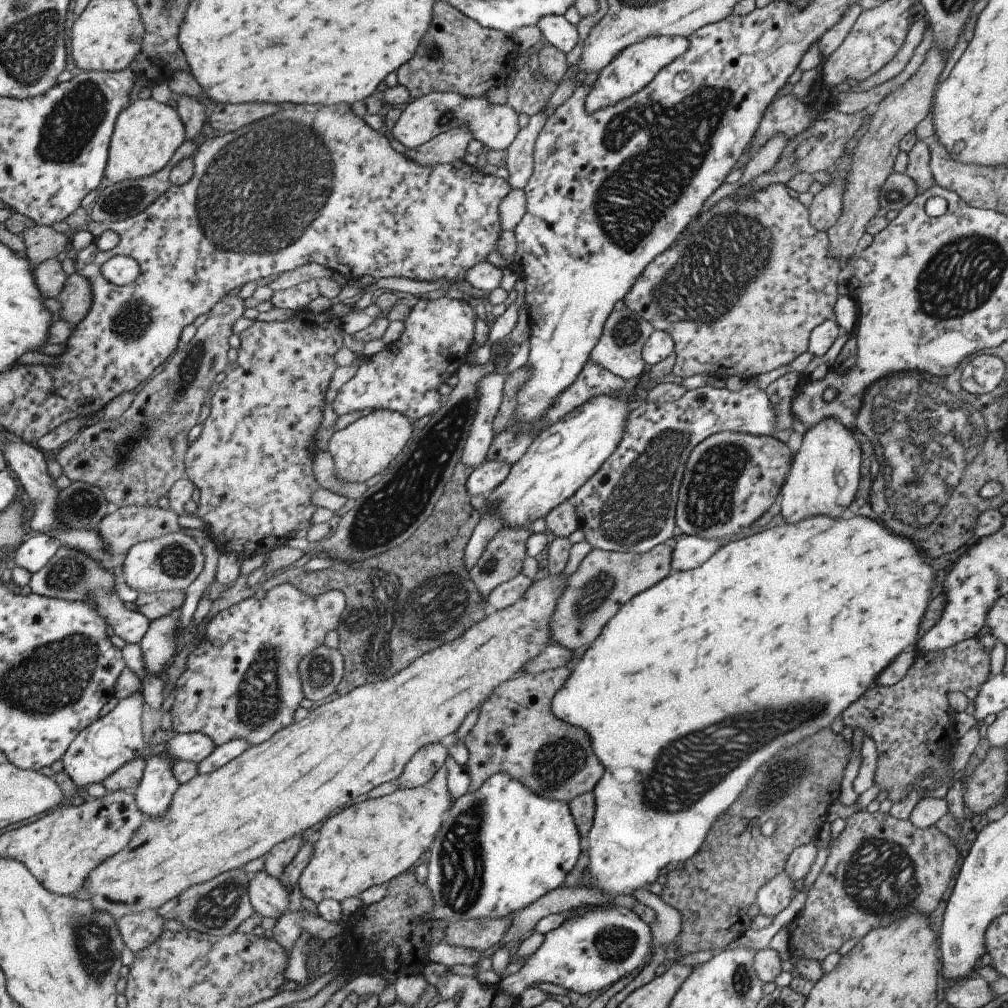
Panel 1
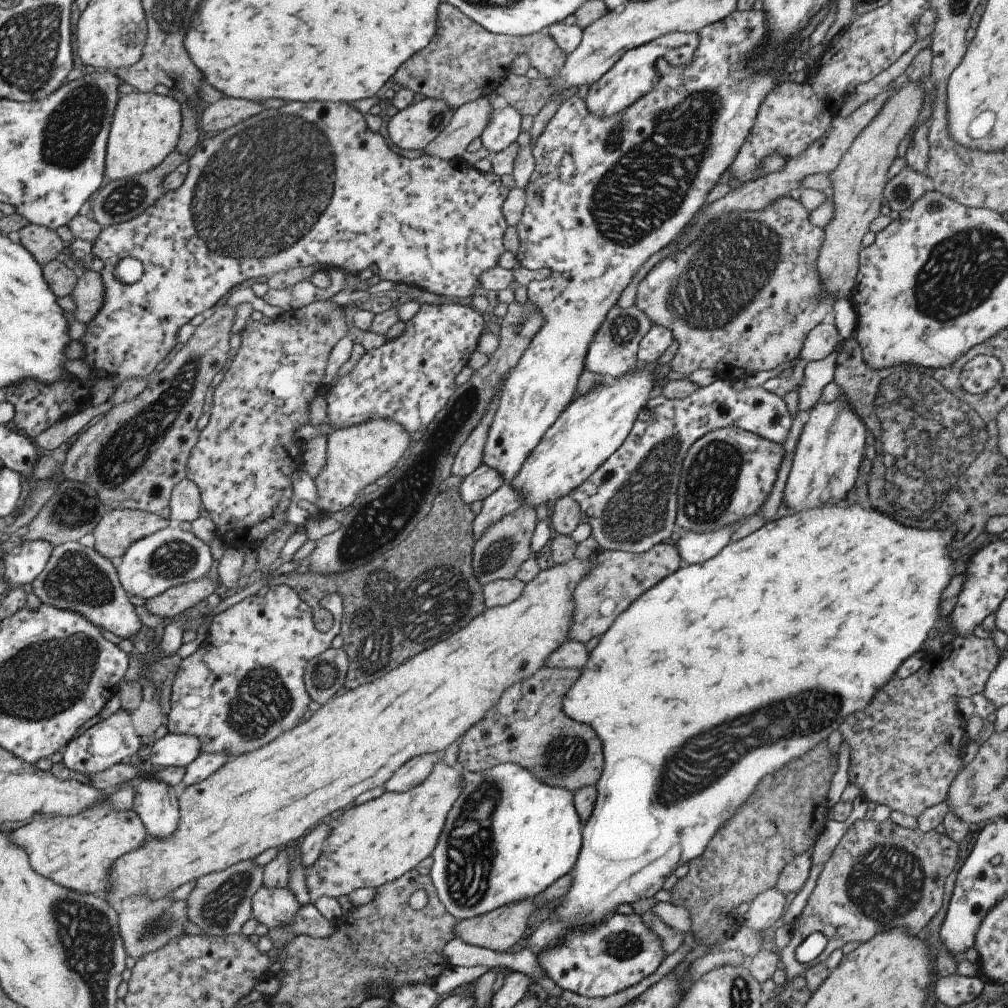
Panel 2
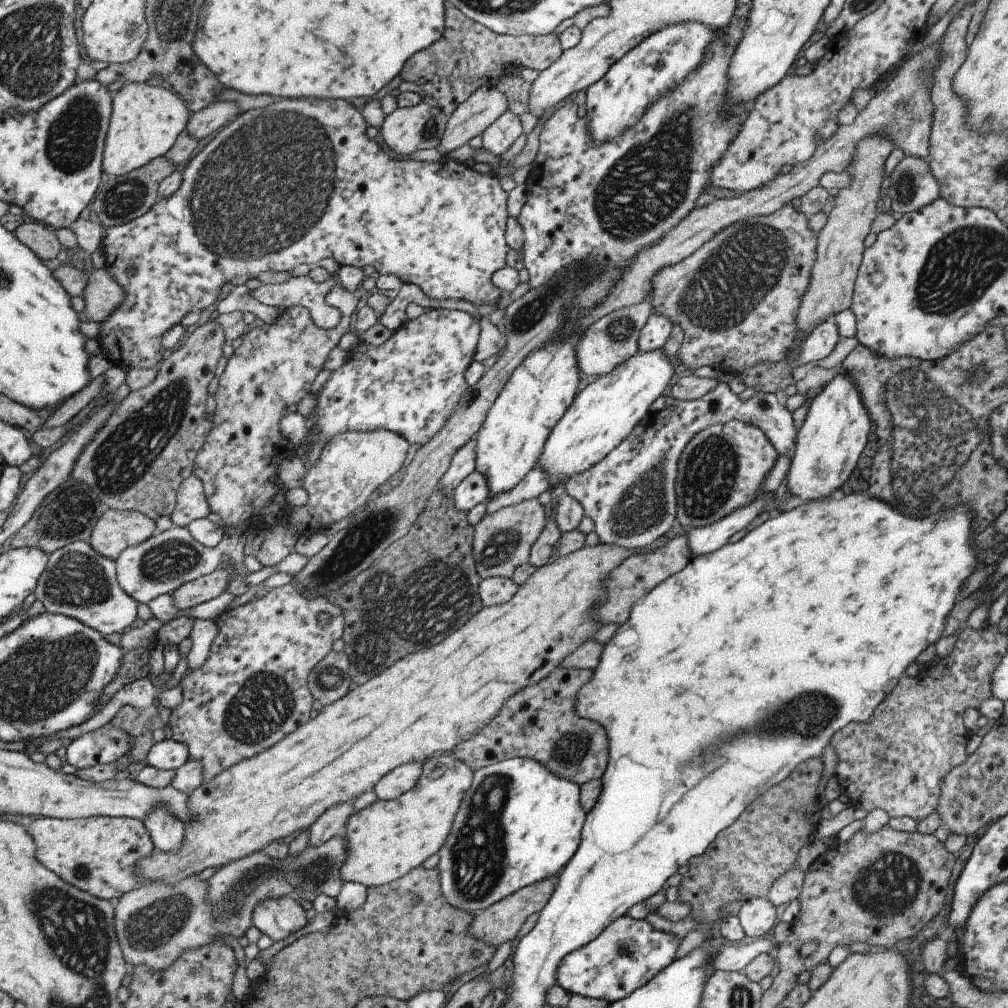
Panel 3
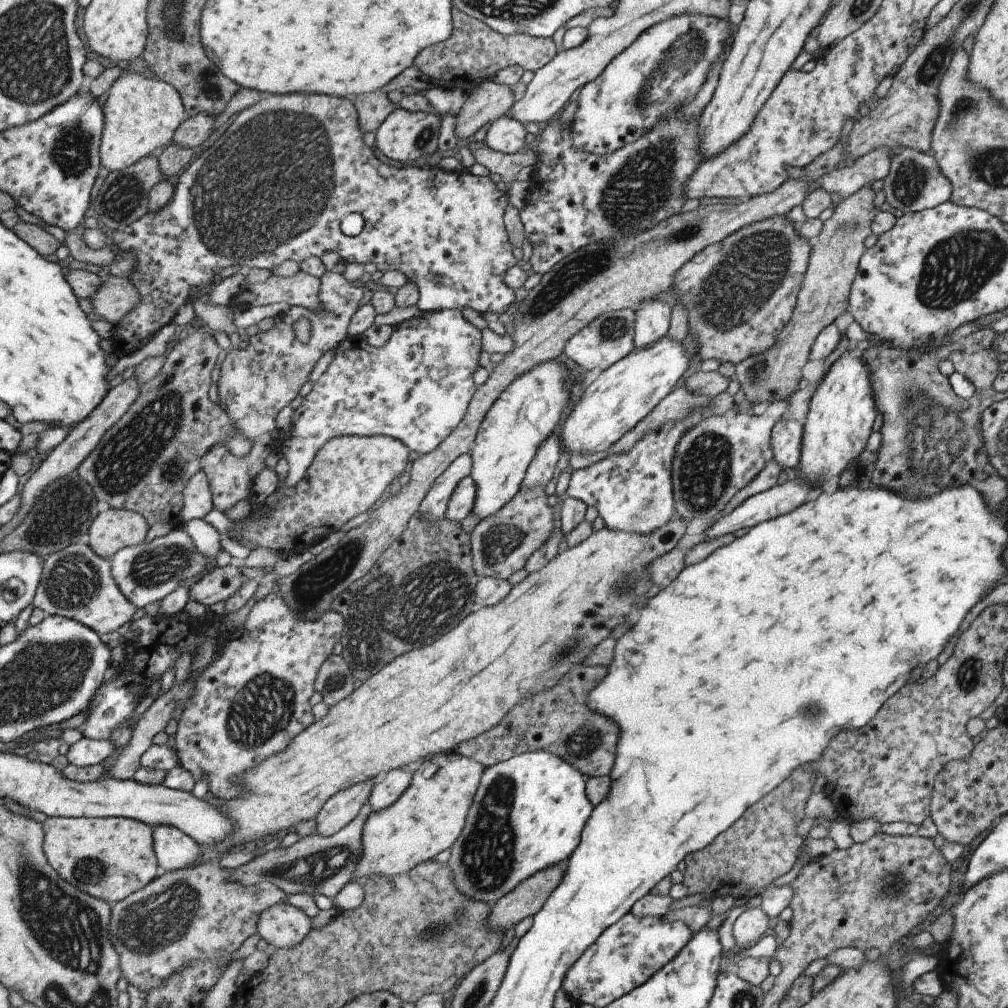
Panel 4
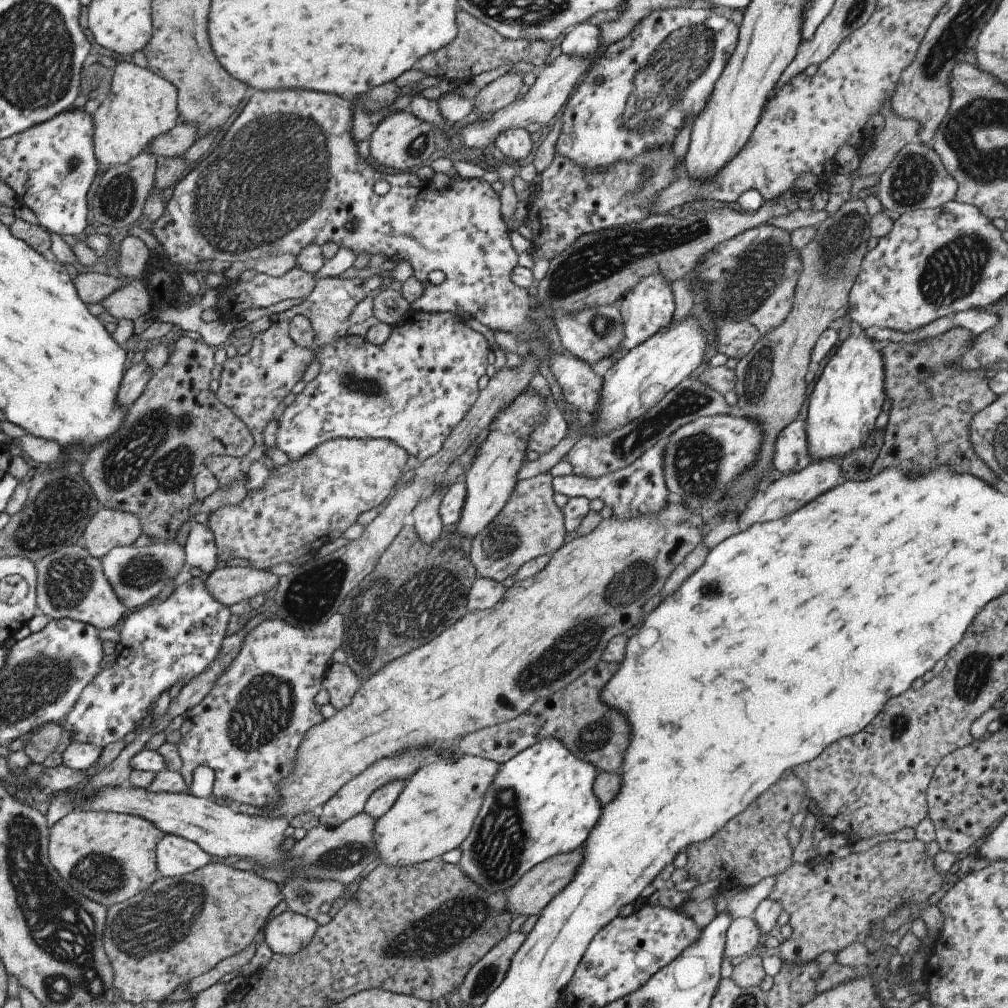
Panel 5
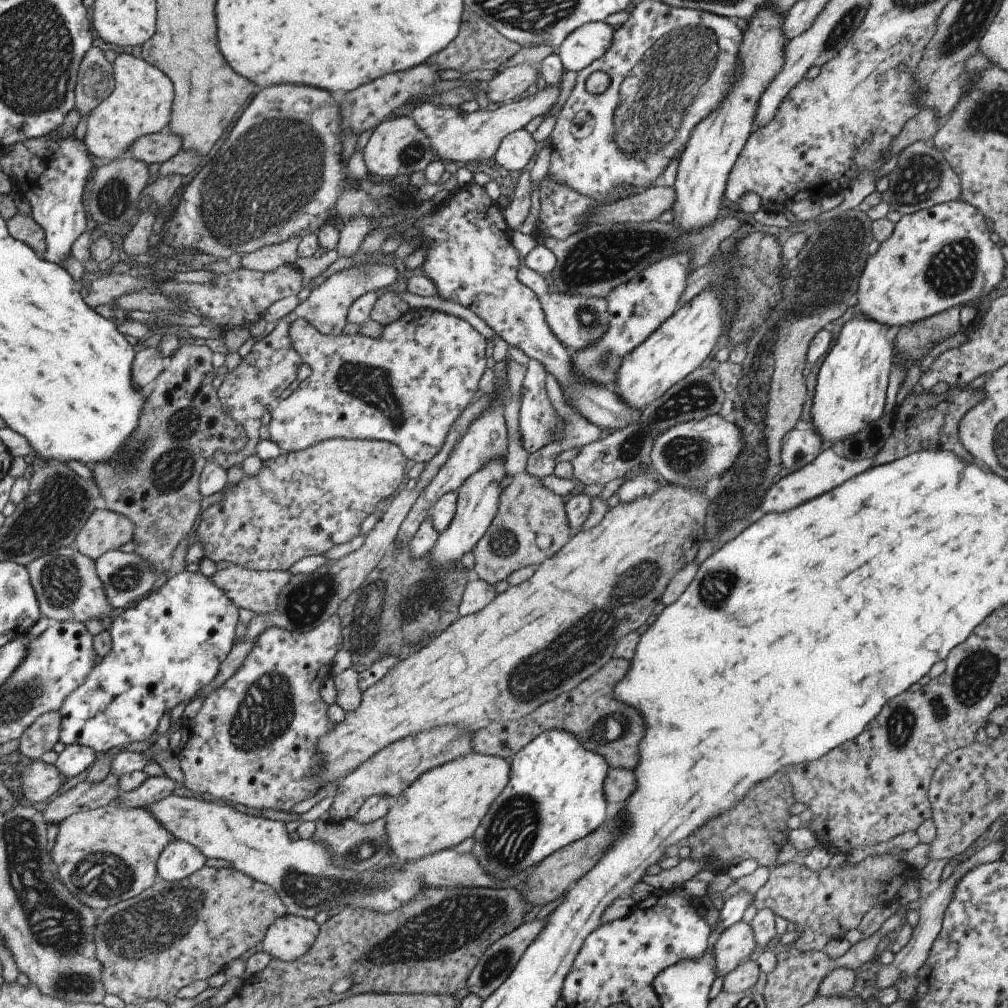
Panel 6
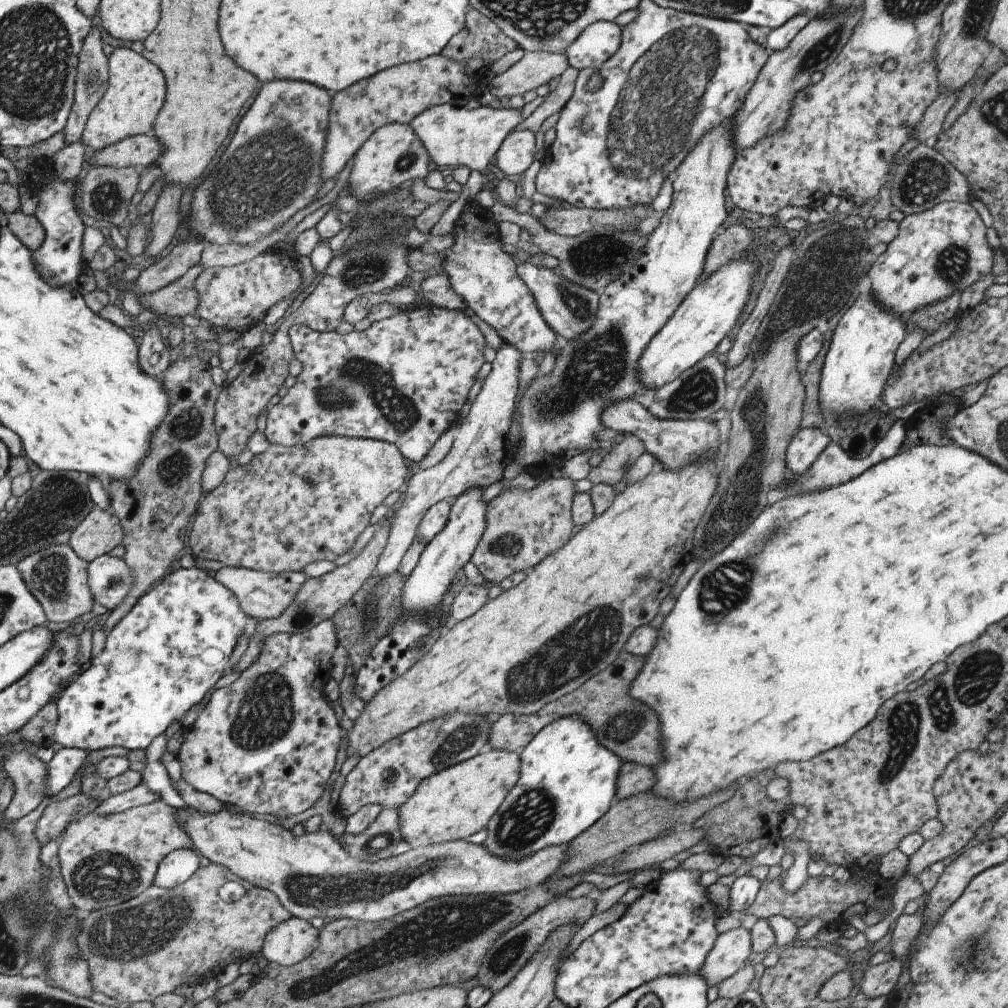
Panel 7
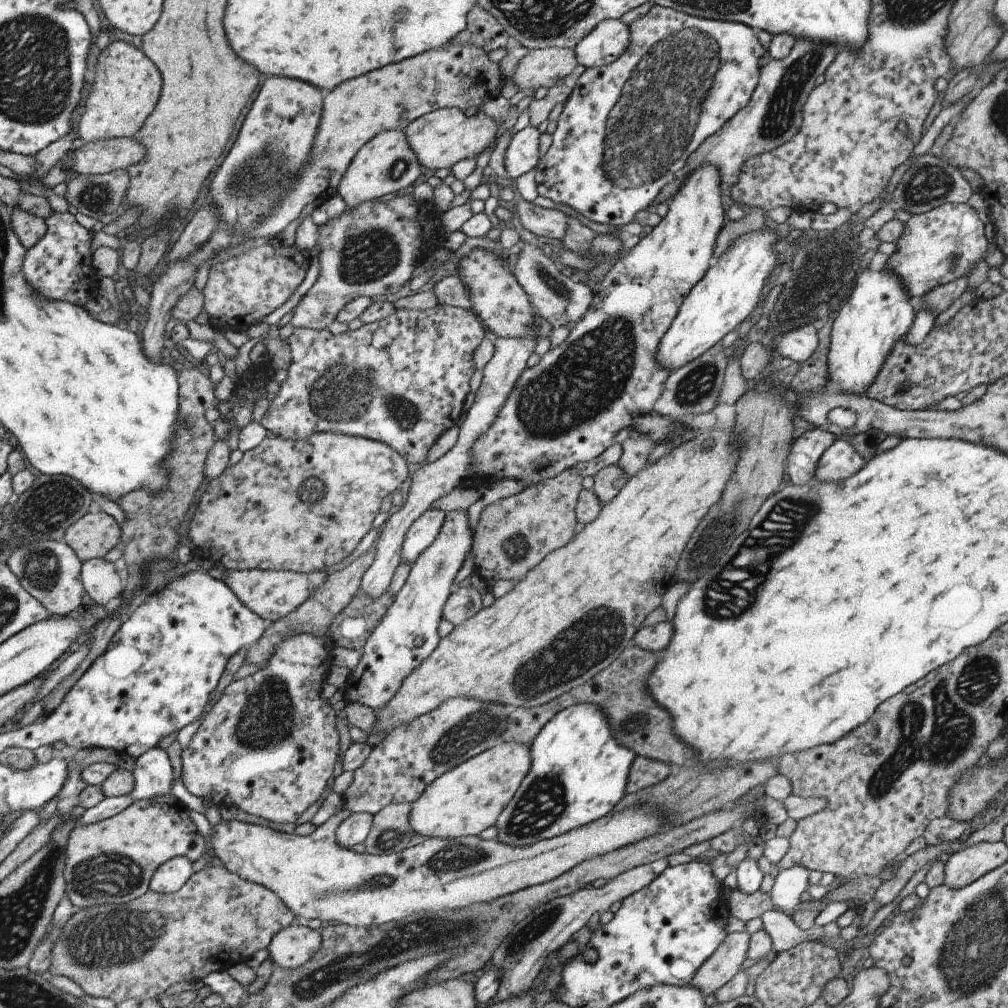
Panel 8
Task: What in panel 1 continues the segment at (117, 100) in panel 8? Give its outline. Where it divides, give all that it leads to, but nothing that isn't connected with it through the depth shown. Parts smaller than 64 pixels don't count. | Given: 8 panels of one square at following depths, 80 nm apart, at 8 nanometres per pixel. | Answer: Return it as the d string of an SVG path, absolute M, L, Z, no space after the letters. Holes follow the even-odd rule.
M133 98L129 106L126 106L117 116L116 123L108 144L108 153L104 176L112 183L142 179L158 173L172 157L177 147L185 141L183 123L180 121L176 110L171 104L155 102L153 99L138 100Z

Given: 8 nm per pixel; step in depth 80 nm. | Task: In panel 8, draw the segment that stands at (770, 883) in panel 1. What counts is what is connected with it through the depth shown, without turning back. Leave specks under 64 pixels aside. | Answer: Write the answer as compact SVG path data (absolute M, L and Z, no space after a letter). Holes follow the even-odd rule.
M745 930L727 932L687 985L696 986L704 997L713 994L747 964L749 939L750 934Z

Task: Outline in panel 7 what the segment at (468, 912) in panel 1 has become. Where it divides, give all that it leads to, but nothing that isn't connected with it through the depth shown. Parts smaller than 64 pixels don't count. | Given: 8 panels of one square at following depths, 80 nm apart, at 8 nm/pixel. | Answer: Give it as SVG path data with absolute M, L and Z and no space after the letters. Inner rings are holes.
M558 718L545 725L518 752L520 769L512 789L485 823L486 836L480 844L494 857L515 862L548 846L568 843L599 820L614 802L617 771L623 762L598 744L592 730L579 719Z

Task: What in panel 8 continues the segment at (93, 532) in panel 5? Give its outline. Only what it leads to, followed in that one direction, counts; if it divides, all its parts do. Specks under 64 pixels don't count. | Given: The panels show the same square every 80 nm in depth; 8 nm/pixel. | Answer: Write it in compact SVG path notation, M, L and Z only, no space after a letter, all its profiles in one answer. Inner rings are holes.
M103 511L81 515L66 528L62 538L82 563L105 556L119 540L120 525Z

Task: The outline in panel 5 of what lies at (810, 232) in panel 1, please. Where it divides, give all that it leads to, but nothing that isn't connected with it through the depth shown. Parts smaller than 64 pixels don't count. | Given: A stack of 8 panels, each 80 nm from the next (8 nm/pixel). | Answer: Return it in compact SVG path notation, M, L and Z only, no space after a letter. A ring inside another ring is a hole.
M768 223L744 230L729 240L716 244L704 252L688 275L688 285L703 290L705 308L711 312L714 346L709 354L721 352L727 358L740 359L764 334L777 328L792 307L794 288L802 269L799 251L791 246L790 234Z

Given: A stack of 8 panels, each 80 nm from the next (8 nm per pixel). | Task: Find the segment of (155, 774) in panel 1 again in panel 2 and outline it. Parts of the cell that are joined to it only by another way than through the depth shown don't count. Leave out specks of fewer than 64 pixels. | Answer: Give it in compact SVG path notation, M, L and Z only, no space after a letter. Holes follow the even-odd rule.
M146 776L139 781L134 790L136 796L132 800L132 809L141 819L147 836L160 839L171 837L178 819L178 802L176 801L178 789L165 784L162 780Z

